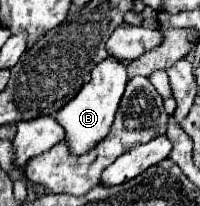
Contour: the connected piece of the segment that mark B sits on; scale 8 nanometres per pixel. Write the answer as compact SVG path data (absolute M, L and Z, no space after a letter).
M106 57L104 63L98 63L90 75L92 79L78 91L78 95L56 113L56 121L66 129L66 141L76 155L90 151L100 139L106 137L128 81L126 65L114 57Z

